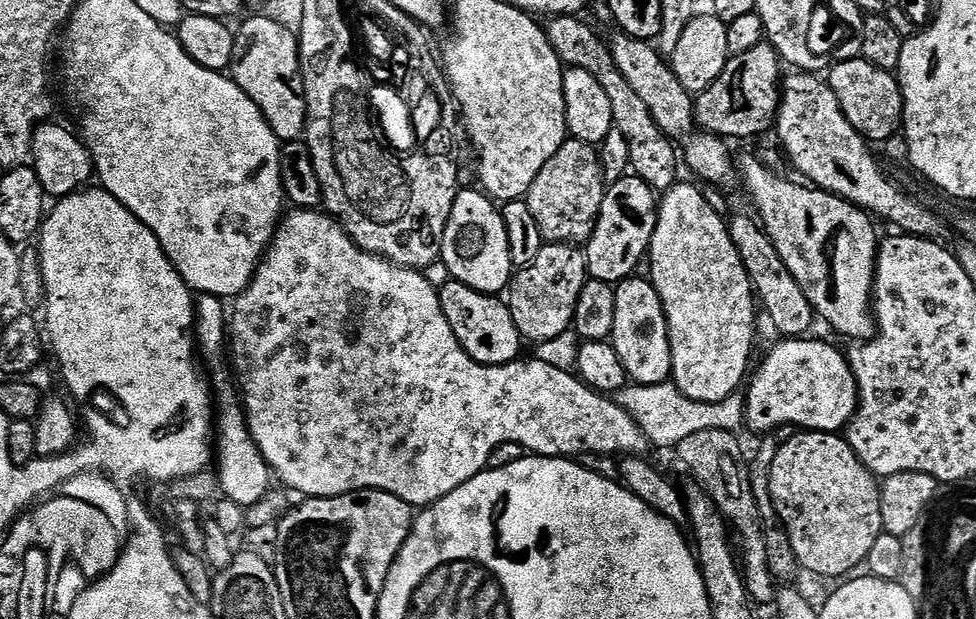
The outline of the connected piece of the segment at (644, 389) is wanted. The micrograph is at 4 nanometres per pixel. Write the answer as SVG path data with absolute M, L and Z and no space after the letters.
M667 380L654 384L634 382L625 385L615 393L614 399L639 426L653 447L671 449L682 439L698 431L722 430L731 433L738 431L737 429L742 428L744 424L744 397L745 393L737 390L718 402L700 403L682 395L678 387Z

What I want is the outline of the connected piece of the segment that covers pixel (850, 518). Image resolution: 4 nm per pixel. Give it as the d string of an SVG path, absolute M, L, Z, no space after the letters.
M807 430L797 431L796 436L792 436L788 441L781 443L776 449L776 456L773 458L773 464L769 468L768 477L766 479L766 487L770 494L770 504L774 507L775 517L788 535L788 544L793 548L793 553L796 558L797 565L816 576L824 578L839 578L847 577L849 574L855 573L856 567L863 565L870 552L870 548L874 545L875 539L882 533L880 523L880 487L877 477L872 475L867 466L861 462L860 459L854 454L854 450L848 444L847 439L843 435L835 432L809 432Z

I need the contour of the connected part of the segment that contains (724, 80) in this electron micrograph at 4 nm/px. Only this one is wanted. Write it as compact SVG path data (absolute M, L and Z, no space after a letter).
M762 42L746 54L729 56L716 81L694 100L696 123L703 131L714 136L744 140L747 136L760 136L771 129L773 117L780 110L782 91L782 61L771 44Z

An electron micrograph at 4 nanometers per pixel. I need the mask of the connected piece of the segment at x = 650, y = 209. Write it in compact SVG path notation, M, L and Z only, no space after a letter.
M624 174L620 178L605 187L596 225L586 243L587 275L613 286L629 279L640 259L643 261L649 255L658 205L657 193L641 176Z

